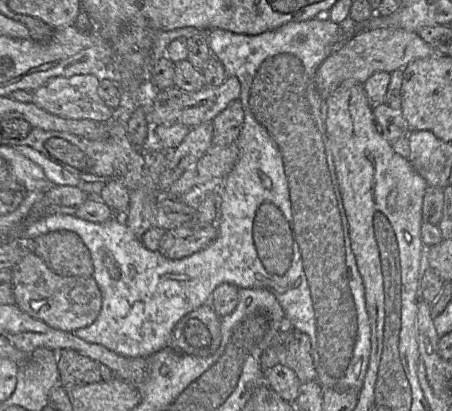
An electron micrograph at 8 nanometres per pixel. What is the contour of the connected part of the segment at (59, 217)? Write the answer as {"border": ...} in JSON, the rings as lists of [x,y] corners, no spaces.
{"border":[[[321,16],[300,22],[288,22],[279,28],[266,31],[259,35],[237,34],[222,29],[195,31],[194,35],[200,32],[206,32],[212,55],[223,64],[228,77],[234,76],[240,81],[241,92],[238,100],[244,110],[244,123],[240,135],[236,140],[239,150],[238,159],[232,171],[218,183],[218,187],[214,191],[218,197],[219,208],[219,217],[215,224],[218,229],[218,236],[213,243],[201,251],[182,259],[172,260],[162,255],[158,250],[152,251],[147,249],[142,244],[140,238],[136,237],[126,226],[122,220],[123,215],[115,215],[113,218],[102,223],[93,223],[80,219],[75,215],[54,214],[41,218],[26,228],[22,228],[21,237],[31,239],[58,230],[72,231],[83,240],[90,251],[96,252],[97,250],[99,254],[98,265],[95,266],[92,277],[95,279],[102,294],[102,308],[95,322],[85,328],[74,331],[73,334],[75,336],[88,343],[102,345],[122,356],[149,358],[153,354],[170,346],[171,333],[175,325],[189,312],[206,305],[213,291],[219,285],[233,284],[239,289],[262,288],[274,294],[285,313],[287,324],[293,329],[309,336],[313,362],[317,373],[316,380],[323,389],[333,389],[340,392],[355,391],[359,393],[369,365],[371,328],[366,309],[364,284],[357,268],[355,256],[351,250],[349,225],[339,191],[330,144],[322,120],[322,97],[315,85],[315,75],[322,62],[356,34],[354,24],[356,23],[347,22],[345,24],[338,24],[326,16]]]}

